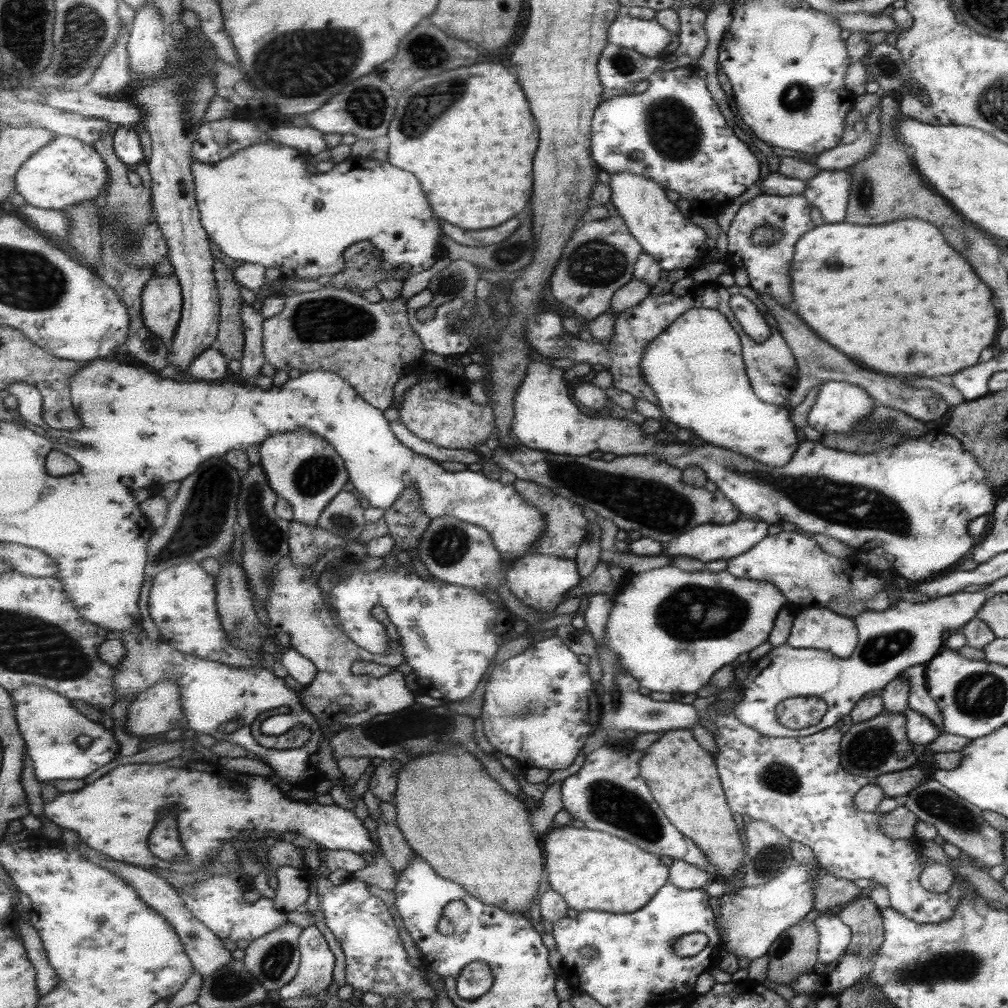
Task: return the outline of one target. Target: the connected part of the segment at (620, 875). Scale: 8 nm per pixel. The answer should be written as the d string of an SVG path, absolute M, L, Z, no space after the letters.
M571 824L557 827L550 833L548 844L548 883L568 900L568 904L577 911L601 910L626 914L642 910L669 883L672 870L664 864L659 854L644 850L620 836L614 836L602 830L574 828Z

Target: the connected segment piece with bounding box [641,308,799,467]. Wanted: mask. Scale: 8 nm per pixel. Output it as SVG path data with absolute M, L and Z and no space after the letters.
M693 308L691 311L686 312L686 314L683 314L673 326L670 326L663 334L660 334L659 338L651 342L647 347L641 366L642 369L644 369L644 378L646 378L648 384L650 384L657 393L660 404L662 404L661 408L664 410L664 414L666 414L666 419L673 422L675 428L688 428L696 432L698 437L700 436L706 440L706 442L710 442L710 444L739 452L739 454L744 454L745 456L751 456L753 460L759 460L759 462L768 464L769 466L785 466L785 464L790 461L790 458L792 458L792 454L799 445L798 436L796 436L798 428L794 425L792 420L790 420L790 412L783 406L763 402L763 400L755 394L754 387L751 382L748 382L748 374L746 374L745 371L739 335L736 334L731 324L728 323L726 315L722 314L719 310Z

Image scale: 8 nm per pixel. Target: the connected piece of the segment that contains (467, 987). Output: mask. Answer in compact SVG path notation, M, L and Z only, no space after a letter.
M476 960L464 967L458 977L459 995L465 999L478 999L486 996L496 984L496 975L489 962Z

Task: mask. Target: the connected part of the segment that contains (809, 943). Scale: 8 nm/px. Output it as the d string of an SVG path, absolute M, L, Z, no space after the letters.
M800 919L770 946L766 979L789 983L817 961L819 933L814 921Z

